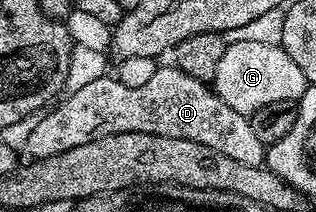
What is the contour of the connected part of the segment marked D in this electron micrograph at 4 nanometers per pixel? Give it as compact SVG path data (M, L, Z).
M174 64L160 65L153 72L153 77L141 88L125 88L125 84L121 84L115 76L98 78L93 80L93 84L85 84L85 88L70 91L51 109L39 118L37 128L29 132L25 150L26 153L31 153L32 159L57 156L69 148L77 148L77 144L89 144L89 140L101 140L101 136L113 136L117 132L145 132L205 144L229 156L229 160L237 160L246 166L262 166L265 162L265 147L261 140L257 140L250 117L241 112L233 112L233 108L229 108L229 104L225 104L225 100L221 100L221 96L215 93L208 83L187 77L187 74L177 69Z

